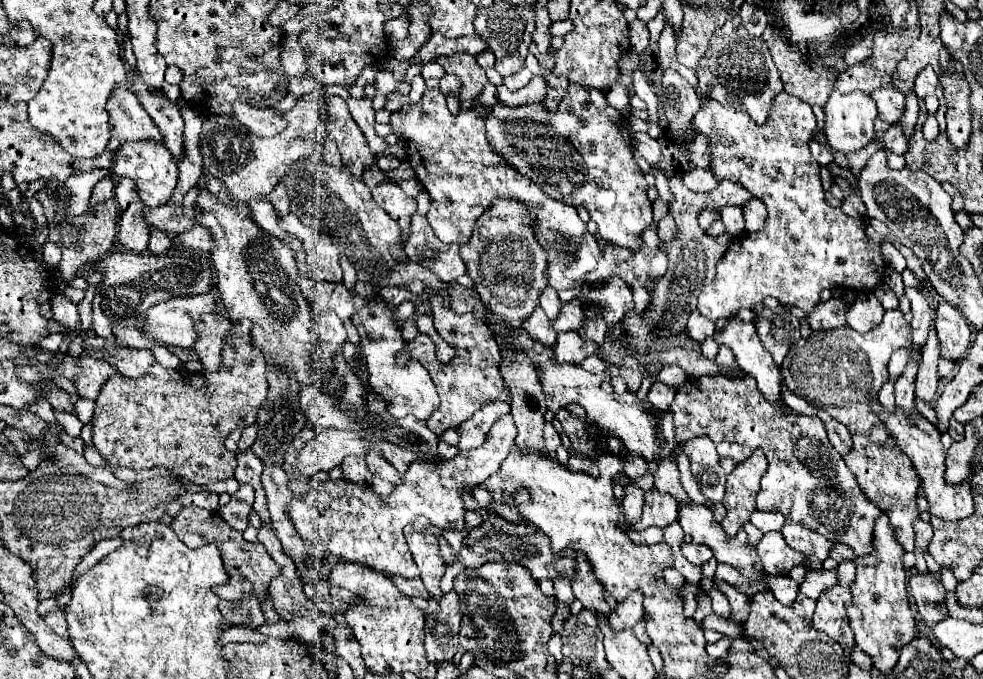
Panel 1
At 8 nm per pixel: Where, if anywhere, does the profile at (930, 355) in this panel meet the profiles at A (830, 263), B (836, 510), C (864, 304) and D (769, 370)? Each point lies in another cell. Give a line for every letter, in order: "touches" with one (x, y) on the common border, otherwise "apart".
A: apart
B: apart
C: apart
D: apart

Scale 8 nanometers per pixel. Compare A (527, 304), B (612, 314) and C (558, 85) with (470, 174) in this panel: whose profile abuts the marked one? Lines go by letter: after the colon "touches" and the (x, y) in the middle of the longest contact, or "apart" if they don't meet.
A: touches (488, 206)
B: touches (629, 288)
C: apart

